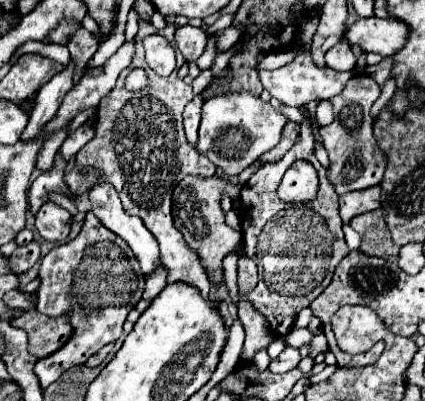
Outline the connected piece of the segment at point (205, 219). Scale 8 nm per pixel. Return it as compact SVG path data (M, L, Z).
M185 177L173 191L173 223L183 233L183 239L189 245L189 249L193 249L199 255L209 281L215 285L223 281L223 259L229 253L235 253L241 243L241 231L235 231L225 223L225 213L219 205L221 193L231 193L231 189L239 193L237 185L233 187L221 181L219 177L209 177L205 181L201 181L199 177Z

